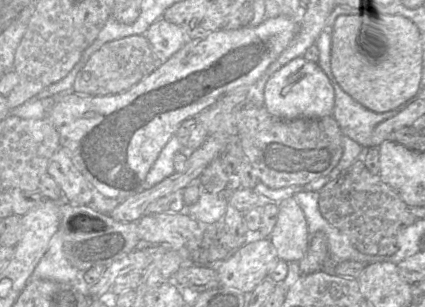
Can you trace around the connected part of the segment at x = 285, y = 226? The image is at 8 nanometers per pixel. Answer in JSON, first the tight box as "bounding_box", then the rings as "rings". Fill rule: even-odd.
{"bounding_box":[268,196,309,262],"rings":[[[293,196],[278,202],[276,224],[268,239],[280,261],[299,262],[306,254],[309,231],[305,215]]]}

